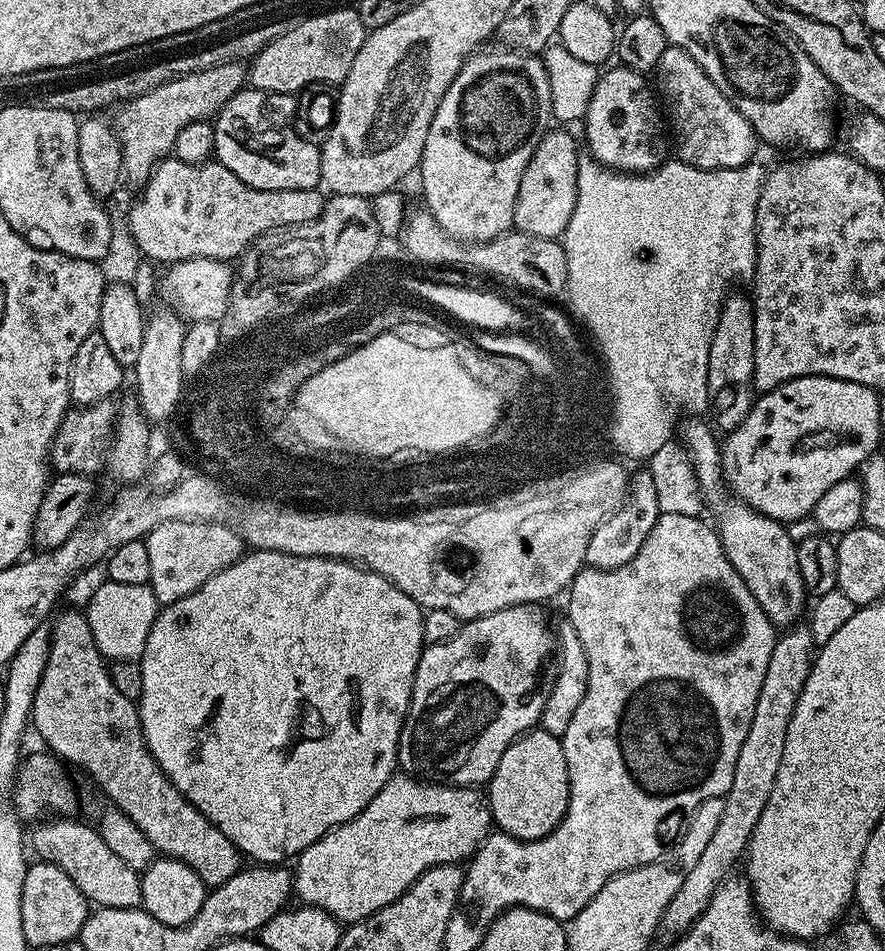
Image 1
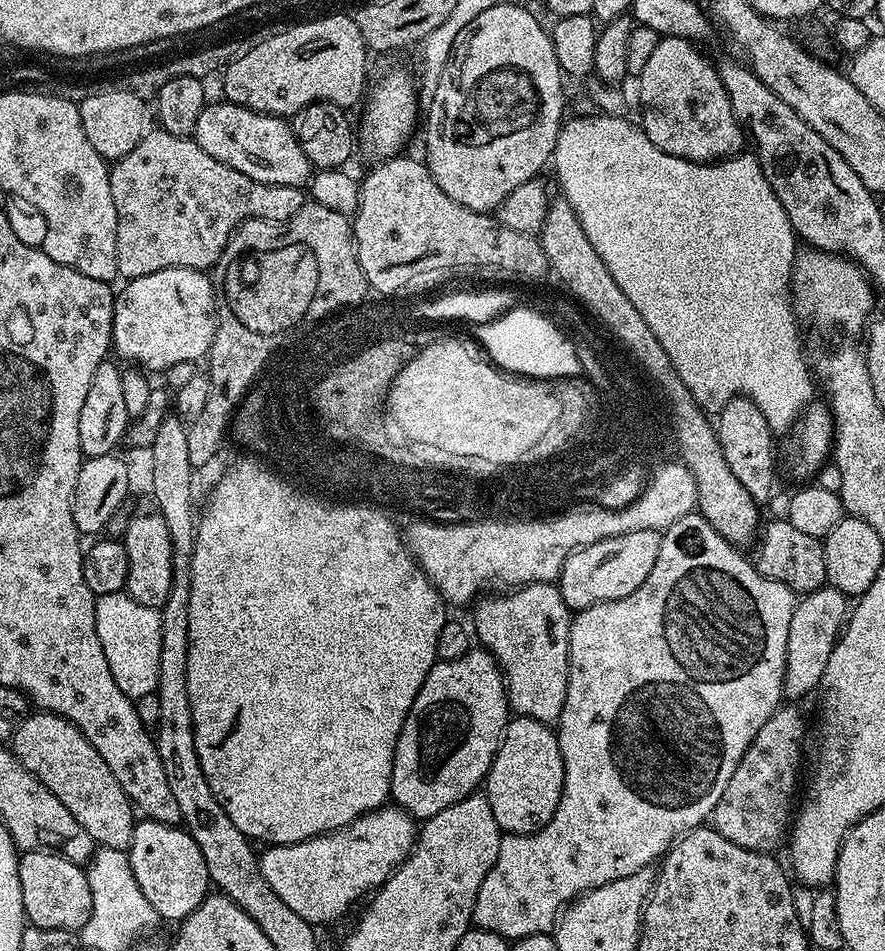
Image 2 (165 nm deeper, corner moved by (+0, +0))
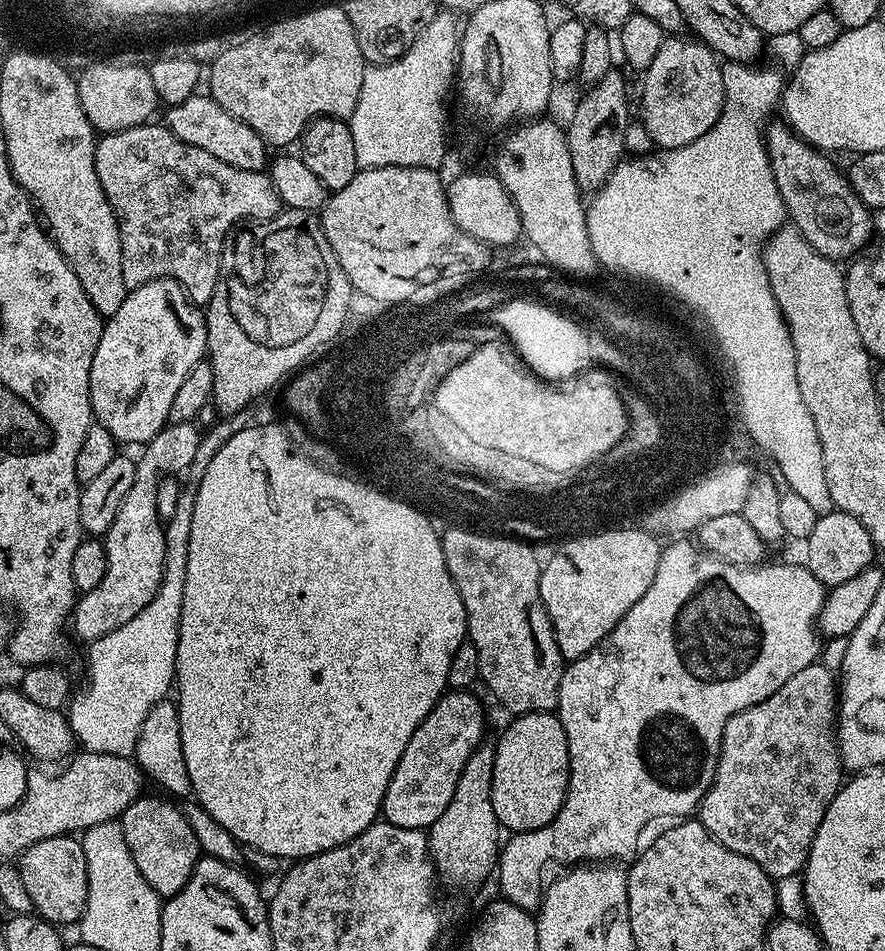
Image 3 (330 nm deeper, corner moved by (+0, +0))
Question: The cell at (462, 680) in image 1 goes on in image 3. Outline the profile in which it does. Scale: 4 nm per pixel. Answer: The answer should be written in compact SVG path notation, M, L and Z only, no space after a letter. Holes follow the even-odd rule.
M468 690L445 691L434 710L430 710L418 730L414 730L410 742L406 742L406 750L402 750L402 758L384 795L382 816L387 823L427 830L442 810L450 806L466 758L470 758L485 739L484 708L472 694Z

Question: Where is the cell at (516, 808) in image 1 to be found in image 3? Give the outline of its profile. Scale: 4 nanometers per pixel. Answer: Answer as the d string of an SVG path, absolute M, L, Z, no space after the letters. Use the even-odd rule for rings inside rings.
M555 711L517 715L494 747L492 801L501 829L515 834L549 824L568 795L568 739L559 715Z

